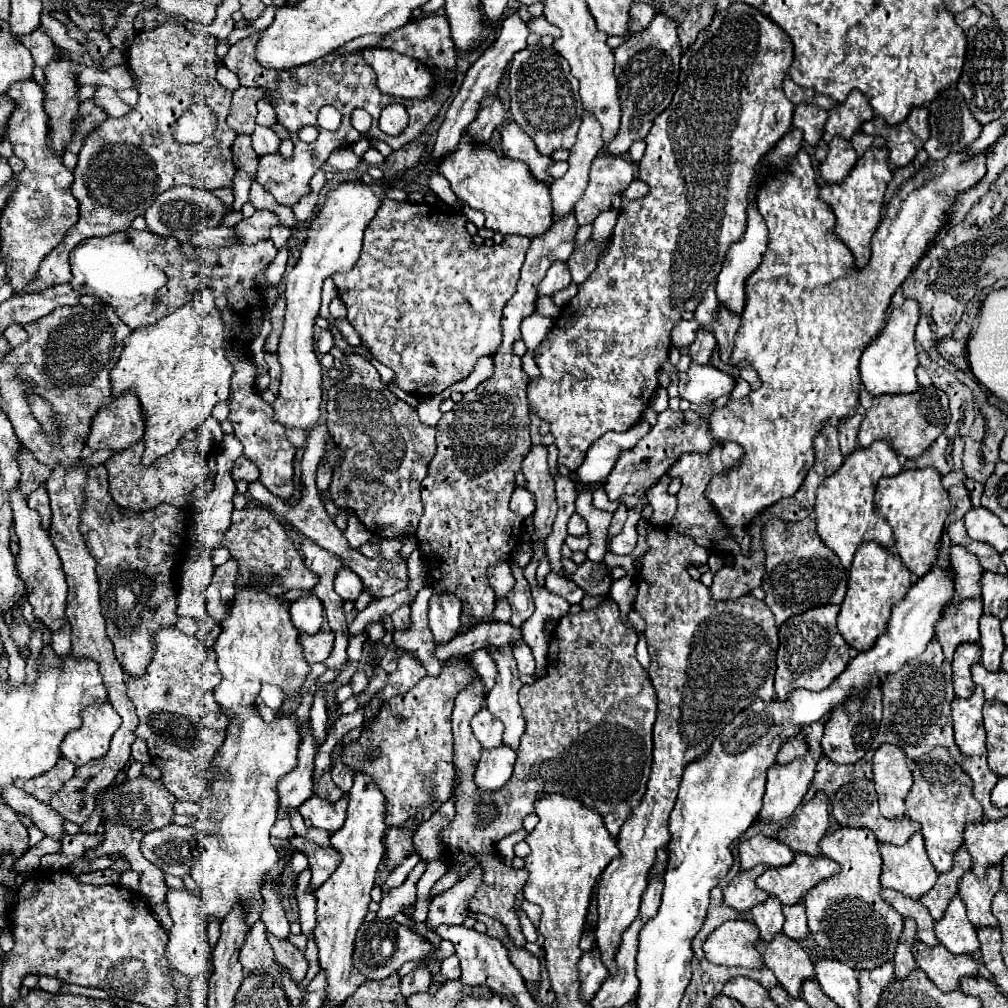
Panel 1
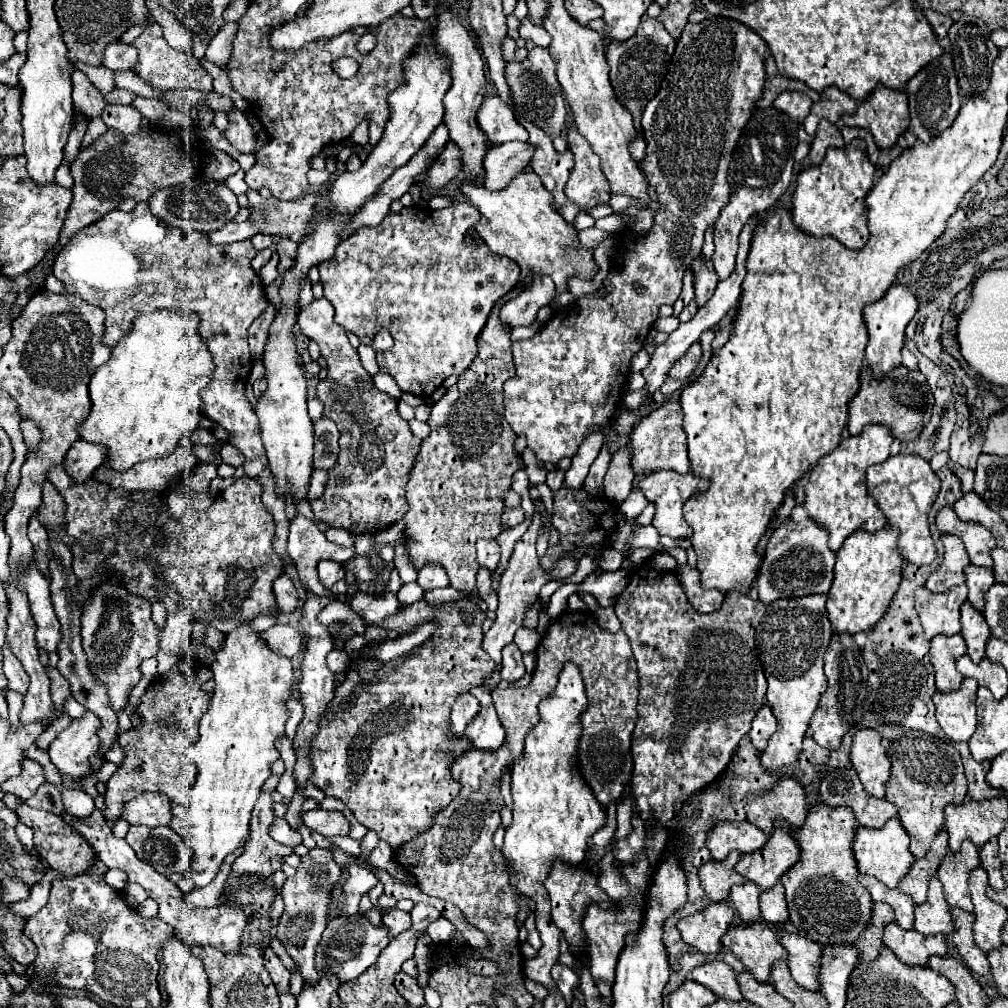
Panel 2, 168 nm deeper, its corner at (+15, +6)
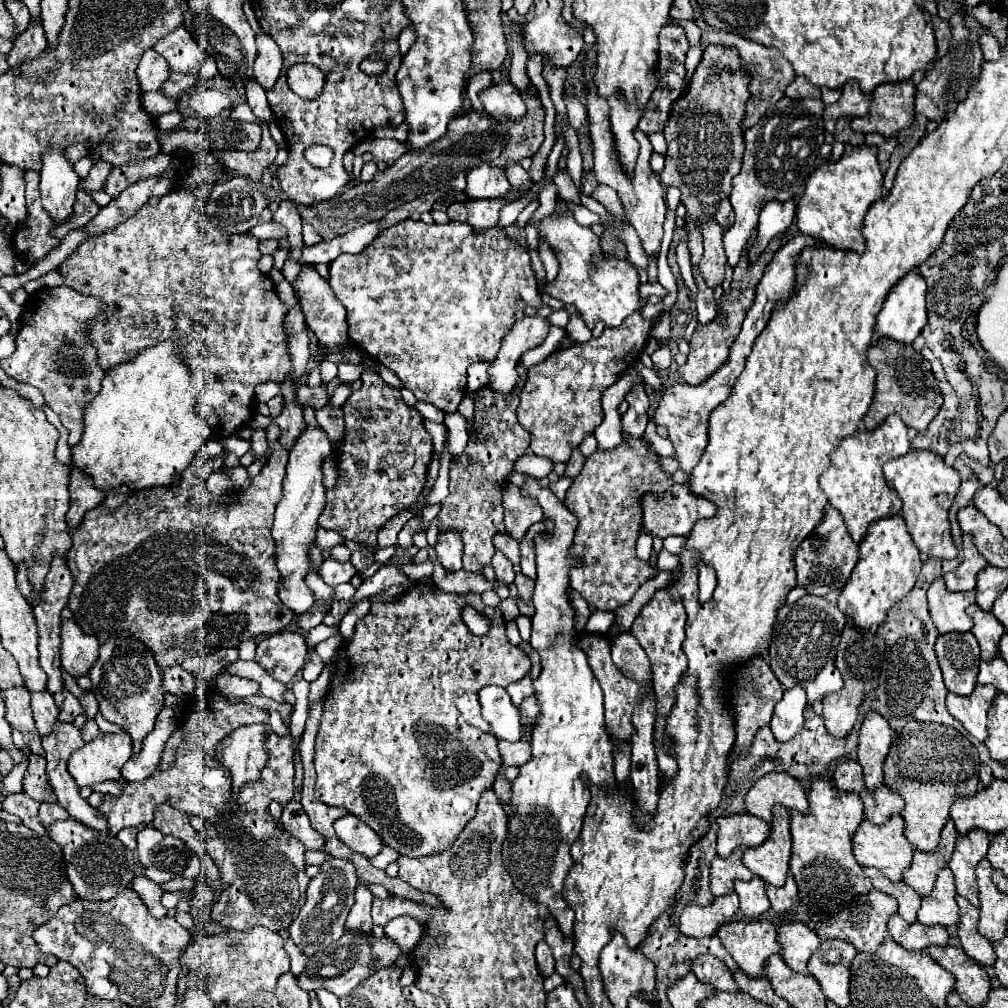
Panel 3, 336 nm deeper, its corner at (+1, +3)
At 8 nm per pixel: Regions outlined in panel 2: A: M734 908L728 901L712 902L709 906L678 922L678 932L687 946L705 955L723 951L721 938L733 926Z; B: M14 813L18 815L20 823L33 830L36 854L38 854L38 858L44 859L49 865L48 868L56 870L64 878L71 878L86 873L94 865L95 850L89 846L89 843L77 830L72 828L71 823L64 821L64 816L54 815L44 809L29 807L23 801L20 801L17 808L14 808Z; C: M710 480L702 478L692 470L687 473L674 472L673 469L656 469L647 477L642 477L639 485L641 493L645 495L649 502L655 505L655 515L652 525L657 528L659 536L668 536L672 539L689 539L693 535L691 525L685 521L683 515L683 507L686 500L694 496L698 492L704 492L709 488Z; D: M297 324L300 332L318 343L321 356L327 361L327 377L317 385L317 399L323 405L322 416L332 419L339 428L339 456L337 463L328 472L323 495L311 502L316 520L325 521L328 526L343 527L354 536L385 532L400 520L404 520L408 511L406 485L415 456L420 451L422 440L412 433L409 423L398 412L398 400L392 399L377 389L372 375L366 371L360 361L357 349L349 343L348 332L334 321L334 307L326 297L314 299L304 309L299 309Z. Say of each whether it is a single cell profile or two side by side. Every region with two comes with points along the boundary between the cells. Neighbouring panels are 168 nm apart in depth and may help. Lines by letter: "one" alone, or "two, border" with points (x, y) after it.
A: one
B: one
C: one
D: one

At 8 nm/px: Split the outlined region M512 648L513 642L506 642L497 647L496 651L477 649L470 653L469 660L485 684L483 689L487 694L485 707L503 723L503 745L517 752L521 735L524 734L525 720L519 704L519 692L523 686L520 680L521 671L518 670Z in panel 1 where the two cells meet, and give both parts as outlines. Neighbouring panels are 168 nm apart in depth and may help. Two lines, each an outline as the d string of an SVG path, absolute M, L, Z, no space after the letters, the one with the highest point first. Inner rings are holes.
M506 642L501 647L497 647L496 651L489 651L494 663L496 663L498 675L496 675L494 687L492 687L492 690L489 691L490 693L485 697L485 707L503 723L503 745L507 745L513 751L517 752L521 735L524 734L525 720L519 704L519 692L523 686L520 680L521 671L518 670L512 648L513 642Z
M477 649L476 651L470 653L469 656L470 663L472 667L476 669L476 673L482 678L484 682L484 692L486 694L490 693L494 687L494 681L496 680L496 663L492 659L489 649Z

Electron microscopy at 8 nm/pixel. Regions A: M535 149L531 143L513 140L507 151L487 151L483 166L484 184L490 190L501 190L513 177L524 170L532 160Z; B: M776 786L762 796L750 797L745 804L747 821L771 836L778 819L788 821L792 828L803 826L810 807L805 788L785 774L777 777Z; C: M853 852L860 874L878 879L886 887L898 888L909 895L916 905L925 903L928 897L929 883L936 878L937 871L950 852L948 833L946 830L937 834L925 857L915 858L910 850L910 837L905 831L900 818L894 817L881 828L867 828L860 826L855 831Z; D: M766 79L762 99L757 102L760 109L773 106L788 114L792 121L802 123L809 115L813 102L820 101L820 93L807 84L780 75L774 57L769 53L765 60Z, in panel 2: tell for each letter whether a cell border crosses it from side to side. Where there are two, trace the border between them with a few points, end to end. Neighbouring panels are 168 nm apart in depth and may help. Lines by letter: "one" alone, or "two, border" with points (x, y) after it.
A: one
B: one
C: two, border (916, 858), (905, 876), (898, 883), (898, 887)
D: two, border (814, 101), (804, 92), (786, 89), (774, 99), (772, 105)

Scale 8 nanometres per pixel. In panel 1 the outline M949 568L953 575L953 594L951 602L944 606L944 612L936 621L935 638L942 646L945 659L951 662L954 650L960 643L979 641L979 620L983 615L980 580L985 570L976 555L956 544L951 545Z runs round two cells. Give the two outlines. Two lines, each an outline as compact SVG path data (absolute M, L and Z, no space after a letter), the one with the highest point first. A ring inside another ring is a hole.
M952 544L949 558L949 568L953 575L953 594L951 602L963 601L981 596L980 580L985 573L976 555L965 547Z
M981 596L944 606L944 612L936 621L935 638L942 646L946 660L951 662L954 650L960 643L979 641L979 620L982 615Z

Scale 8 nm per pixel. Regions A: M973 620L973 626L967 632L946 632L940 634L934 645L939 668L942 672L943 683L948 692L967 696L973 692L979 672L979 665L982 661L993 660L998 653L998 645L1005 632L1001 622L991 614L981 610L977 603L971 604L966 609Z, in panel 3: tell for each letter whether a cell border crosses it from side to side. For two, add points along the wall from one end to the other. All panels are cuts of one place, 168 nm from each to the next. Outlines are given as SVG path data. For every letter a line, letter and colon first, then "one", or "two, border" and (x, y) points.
A: two, border (970, 631), (978, 643), (979, 656), (982, 660)

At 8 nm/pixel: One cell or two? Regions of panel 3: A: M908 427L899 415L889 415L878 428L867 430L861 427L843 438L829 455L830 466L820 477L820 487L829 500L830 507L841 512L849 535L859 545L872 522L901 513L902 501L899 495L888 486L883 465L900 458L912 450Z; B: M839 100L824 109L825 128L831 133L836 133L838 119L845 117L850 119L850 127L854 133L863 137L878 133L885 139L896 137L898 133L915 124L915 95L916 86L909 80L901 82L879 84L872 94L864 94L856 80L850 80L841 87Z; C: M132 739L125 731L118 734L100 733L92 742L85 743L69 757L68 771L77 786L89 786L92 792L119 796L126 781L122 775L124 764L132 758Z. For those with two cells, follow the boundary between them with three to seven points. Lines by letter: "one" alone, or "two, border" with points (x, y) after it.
A: one
B: two, border (870, 95), (868, 110), (862, 115), (855, 115), (850, 119)
C: two, border (123, 779), (117, 781), (107, 779), (105, 781), (98, 781), (90, 786)

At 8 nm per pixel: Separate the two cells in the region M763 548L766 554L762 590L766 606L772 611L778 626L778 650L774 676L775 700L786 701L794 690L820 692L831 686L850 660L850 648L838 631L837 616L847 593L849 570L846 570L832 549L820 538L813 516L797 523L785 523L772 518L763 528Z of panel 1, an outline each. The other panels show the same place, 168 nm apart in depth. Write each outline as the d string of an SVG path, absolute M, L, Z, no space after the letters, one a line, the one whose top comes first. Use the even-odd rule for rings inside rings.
M813 516L797 523L772 518L763 528L766 554L762 590L766 606L772 611L776 626L784 620L813 607L841 605L847 593L849 570L846 570L832 549L820 538Z
M841 605L807 609L784 620L778 627L778 650L774 676L775 700L786 701L794 690L820 692L831 686L850 660L850 648L838 631L837 616Z

